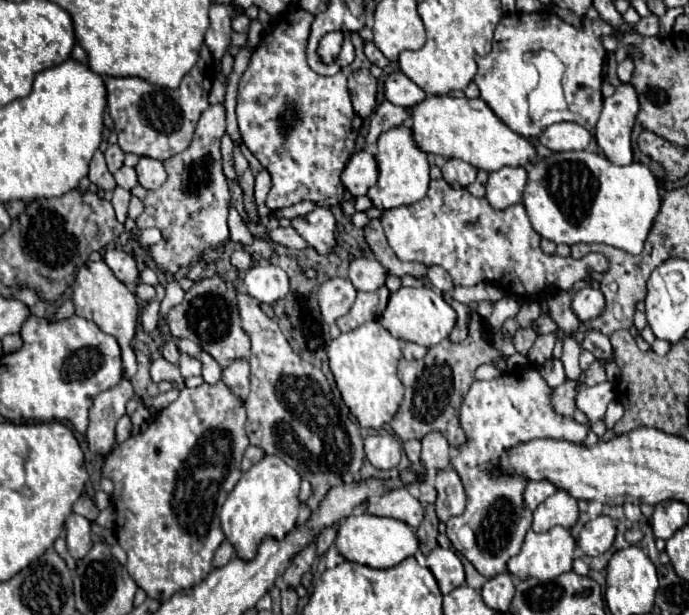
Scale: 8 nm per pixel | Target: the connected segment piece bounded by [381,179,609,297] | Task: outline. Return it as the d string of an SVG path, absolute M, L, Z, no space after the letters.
M445 179L431 181L429 191L421 201L403 205L399 209L385 211L385 215L381 217L381 223L385 227L389 245L393 247L395 255L401 261L419 261L425 265L433 265L433 263L441 265L451 275L455 285L471 287L471 285L484 281L499 281L503 291L525 297L525 295L537 295L537 293L551 293L553 289L567 291L575 281L585 279L589 269L599 271L599 273L609 269L609 261L601 253L589 253L583 259L547 255L542 251L541 237L531 227L525 207L521 203L507 207L503 211L497 211L487 203L487 199L473 197L467 189L453 189L453 187L449 187L449 183L445 183Z

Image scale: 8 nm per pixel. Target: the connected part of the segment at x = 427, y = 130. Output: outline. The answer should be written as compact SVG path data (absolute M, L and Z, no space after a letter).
M433 95L413 107L411 129L417 145L433 155L443 155L445 159L463 159L475 169L487 173L501 167L525 167L537 159L535 145L511 131L483 99L455 99L447 95Z

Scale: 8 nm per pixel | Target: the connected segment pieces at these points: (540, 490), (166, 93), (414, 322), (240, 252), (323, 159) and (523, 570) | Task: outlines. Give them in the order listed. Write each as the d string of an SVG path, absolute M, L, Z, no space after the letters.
M529 481L523 493L523 499L527 507L533 511L539 503L543 503L549 495L553 495L557 489L549 481Z
M203 45L197 65L183 77L177 91L153 87L139 77L111 77L107 79L107 107L119 135L119 147L125 153L139 157L153 157L167 161L191 145L201 111L209 107L207 95L215 77L215 61Z
M427 285L419 287L401 287L399 291L391 293L389 303L381 315L381 325L401 341L413 341L423 347L433 347L449 337L451 329L455 327L455 311L453 307L441 297L439 291L433 291Z
M237 249L237 251L231 255L231 265L237 267L237 269L247 271L247 269L253 265L253 259L251 259L251 255L249 255L245 249Z
M297 9L289 13L275 31L265 35L257 45L247 71L239 81L237 95L237 121L241 129L243 143L259 159L259 163L271 175L271 189L267 193L265 205L269 209L291 207L299 201L315 201L323 207L333 207L343 201L343 181L341 173L355 149L357 133L351 131L351 121L355 111L351 107L347 75L341 71L333 77L323 77L311 71L305 61L305 43L311 31L313 15Z
M553 527L547 533L535 533L529 531L525 535L523 547L519 551L519 555L511 557L507 563L507 571L519 579L555 579L561 573L571 571L571 563L575 557L575 539L571 537L571 533L565 527Z

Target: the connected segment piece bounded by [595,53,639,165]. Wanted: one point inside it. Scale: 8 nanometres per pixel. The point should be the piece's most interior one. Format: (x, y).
(613, 130)

